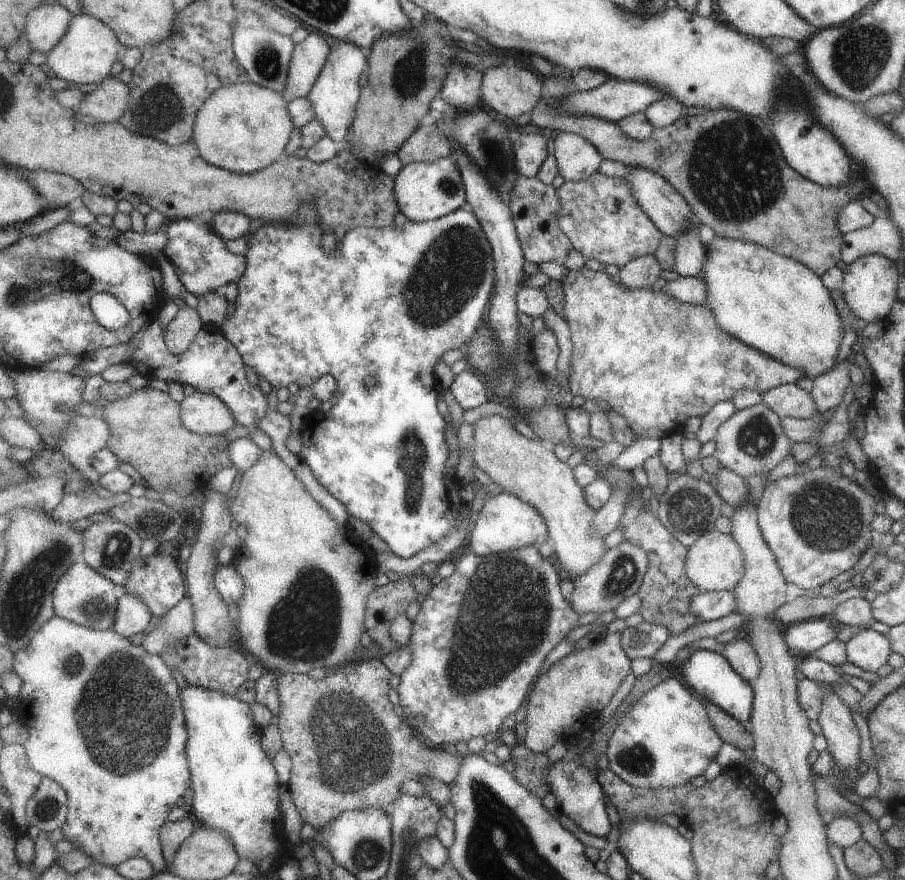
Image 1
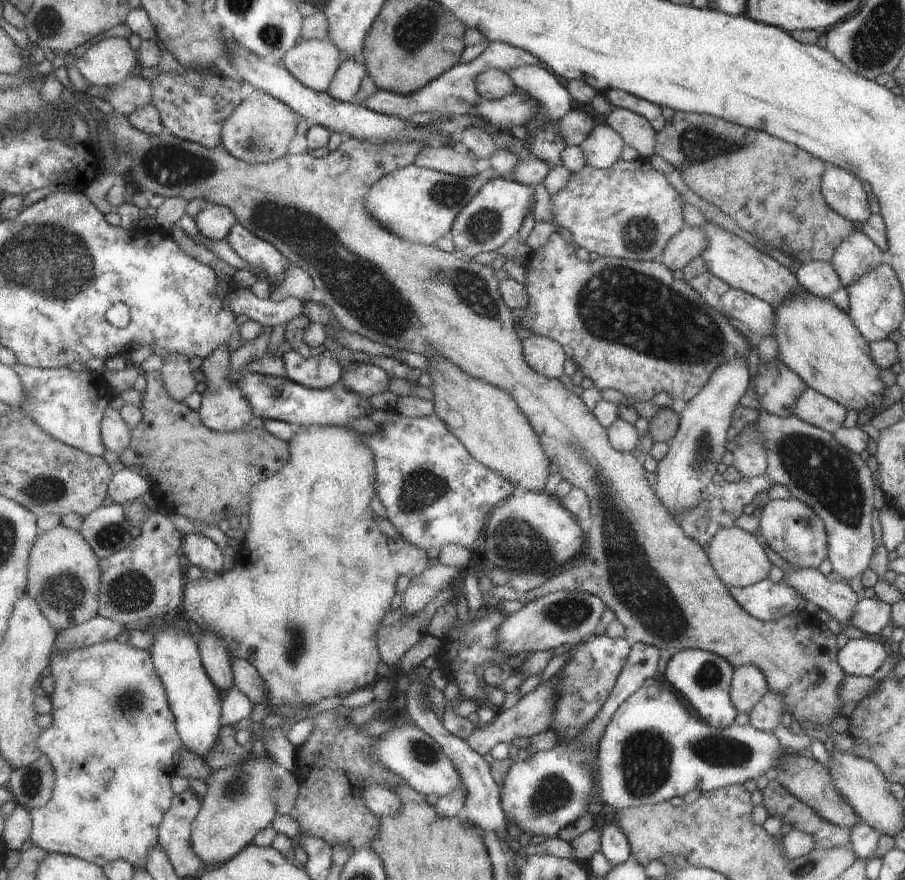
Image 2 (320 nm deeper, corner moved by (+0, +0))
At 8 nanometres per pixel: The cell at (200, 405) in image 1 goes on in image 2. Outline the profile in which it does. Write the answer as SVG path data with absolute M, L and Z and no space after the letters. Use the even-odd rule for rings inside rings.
M223 344L203 363L203 367L206 369L206 378L209 382L207 390L202 395L202 403L198 412L204 426L221 433L243 431L254 415L250 403L246 396L242 394L239 386L231 382L230 378L227 378L228 374L233 374L231 368L229 368L231 354L231 348L227 344Z

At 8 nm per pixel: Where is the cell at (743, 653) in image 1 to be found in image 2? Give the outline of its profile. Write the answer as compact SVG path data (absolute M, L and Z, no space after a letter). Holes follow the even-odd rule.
M753 664L733 667L729 686L729 699L737 713L749 713L757 700L767 691L767 684L761 670Z

